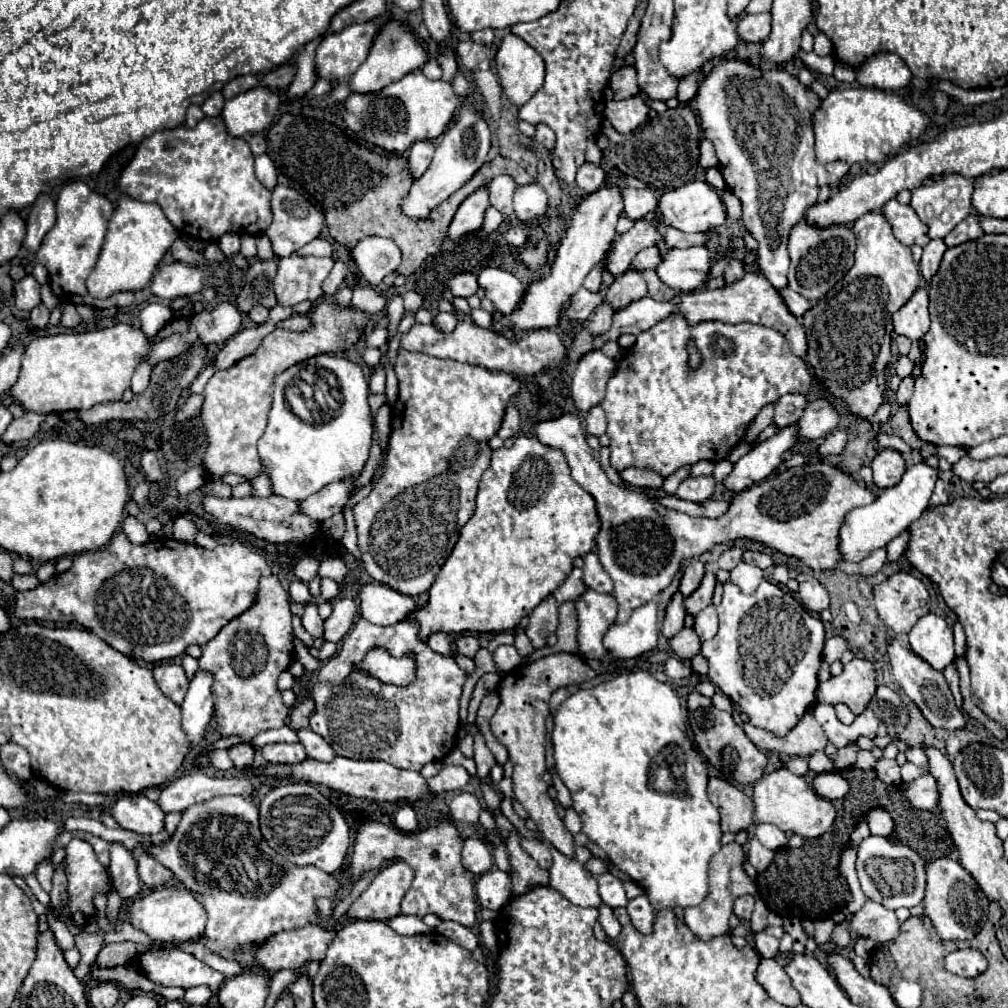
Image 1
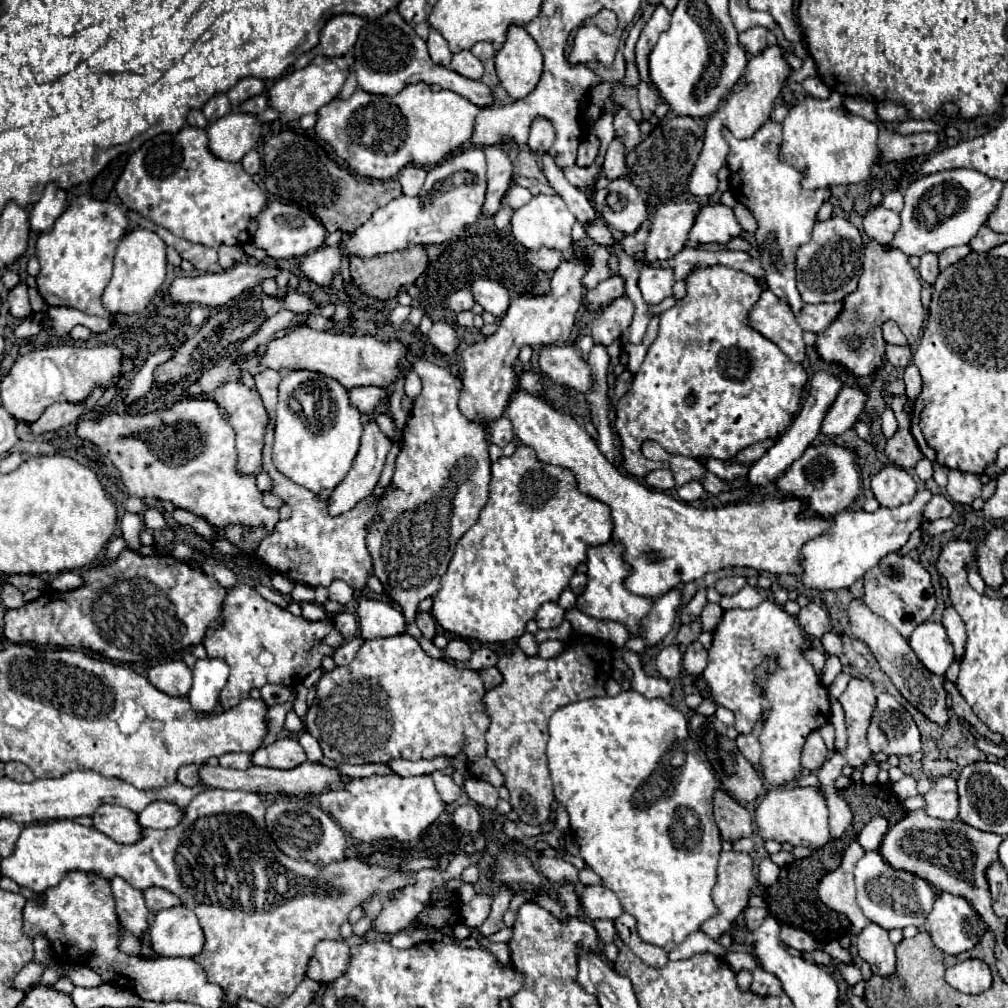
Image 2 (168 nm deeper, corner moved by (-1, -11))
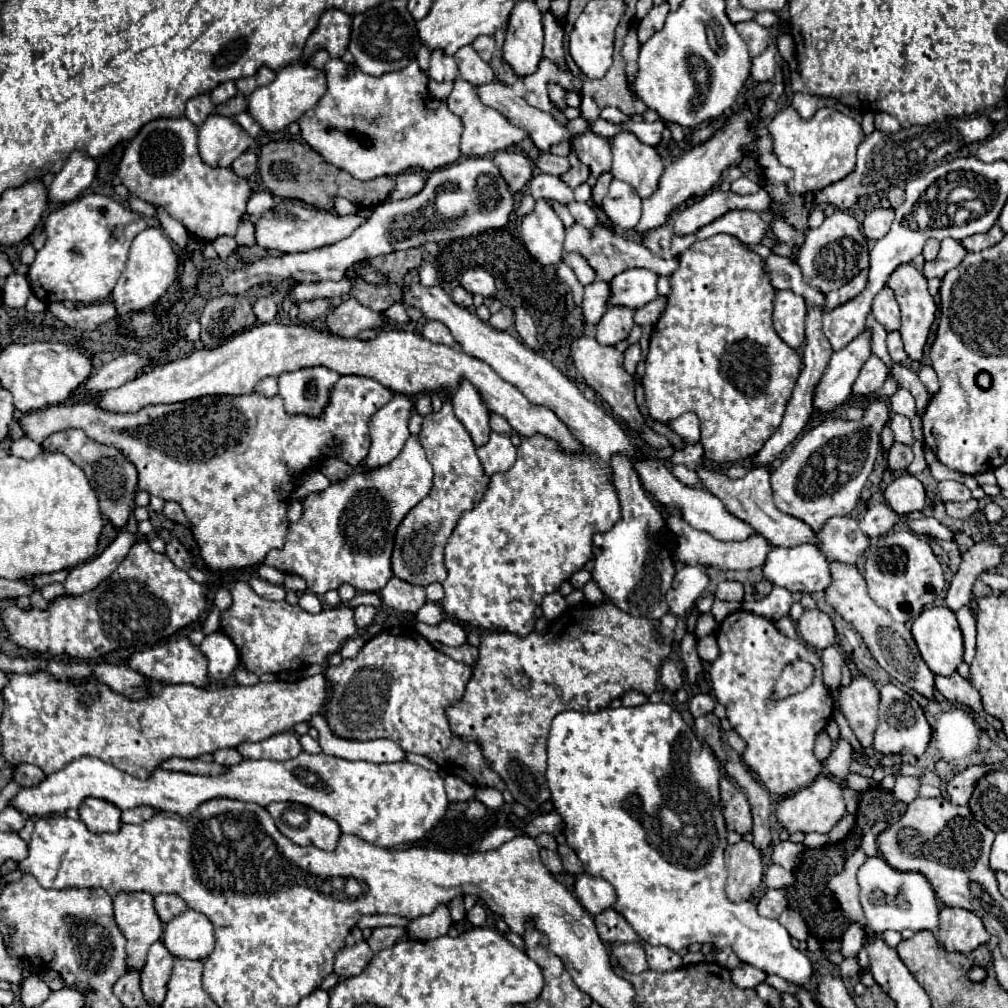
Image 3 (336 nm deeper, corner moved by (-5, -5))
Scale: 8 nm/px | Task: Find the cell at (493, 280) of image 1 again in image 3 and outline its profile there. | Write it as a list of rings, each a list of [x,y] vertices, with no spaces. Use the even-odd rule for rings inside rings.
[[[468,269],[462,275],[462,287],[468,289],[470,293],[478,293],[486,299],[494,299],[494,295],[496,295],[494,277],[484,269]]]

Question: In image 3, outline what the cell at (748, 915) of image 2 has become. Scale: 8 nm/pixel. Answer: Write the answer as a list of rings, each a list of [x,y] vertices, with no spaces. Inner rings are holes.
[[[782,889],[766,891],[762,895],[762,899],[758,901],[758,915],[762,915],[762,917],[776,919],[784,909],[786,909],[786,895]]]

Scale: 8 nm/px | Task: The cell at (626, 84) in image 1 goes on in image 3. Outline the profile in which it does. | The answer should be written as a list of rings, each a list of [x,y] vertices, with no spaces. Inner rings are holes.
[[[622,131],[612,137],[612,175],[630,183],[642,199],[656,193],[658,181],[664,173],[664,163],[656,157],[656,149],[642,143],[634,133]]]

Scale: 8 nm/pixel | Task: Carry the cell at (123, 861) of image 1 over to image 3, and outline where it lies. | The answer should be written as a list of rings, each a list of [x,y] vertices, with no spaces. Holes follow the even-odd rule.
[[[118,893],[114,897],[116,923],[126,937],[128,967],[142,969],[148,947],[160,939],[162,921],[158,919],[150,893]]]

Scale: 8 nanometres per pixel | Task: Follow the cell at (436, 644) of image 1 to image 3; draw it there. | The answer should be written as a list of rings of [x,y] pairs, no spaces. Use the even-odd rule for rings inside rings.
[[[392,577],[380,591],[382,601],[396,613],[416,613],[426,603],[426,589]]]

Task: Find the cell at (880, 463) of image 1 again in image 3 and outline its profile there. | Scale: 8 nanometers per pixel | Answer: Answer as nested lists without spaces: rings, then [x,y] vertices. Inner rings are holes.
[[[898,473],[884,491],[886,503],[898,513],[906,515],[914,509],[922,509],[926,501],[924,485],[910,473]]]

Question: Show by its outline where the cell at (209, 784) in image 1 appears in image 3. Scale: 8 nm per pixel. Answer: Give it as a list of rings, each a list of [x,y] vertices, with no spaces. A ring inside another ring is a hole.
[[[136,807],[136,809],[128,809],[122,813],[122,823],[144,823],[148,819],[152,819],[158,813],[158,809],[154,807]]]

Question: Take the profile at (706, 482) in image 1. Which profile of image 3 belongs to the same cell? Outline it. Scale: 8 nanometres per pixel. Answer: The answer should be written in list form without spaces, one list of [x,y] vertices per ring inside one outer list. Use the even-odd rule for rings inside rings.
[[[684,465],[672,467],[672,473],[674,473],[674,477],[678,477],[678,479],[680,479],[684,485],[688,485],[688,487],[694,487],[694,485],[700,481],[700,479],[698,479],[698,473],[686,469]]]

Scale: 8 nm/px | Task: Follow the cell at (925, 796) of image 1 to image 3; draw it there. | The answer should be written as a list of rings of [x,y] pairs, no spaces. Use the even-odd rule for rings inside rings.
[[[968,767],[964,771],[960,771],[958,775],[954,775],[948,783],[946,783],[946,793],[952,805],[968,805],[968,799],[972,795],[974,783],[988,773],[990,767]]]

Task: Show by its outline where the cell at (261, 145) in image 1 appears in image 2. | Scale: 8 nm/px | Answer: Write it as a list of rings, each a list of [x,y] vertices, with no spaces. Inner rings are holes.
[[[250,151],[248,155],[244,155],[244,159],[240,163],[242,163],[242,167],[244,167],[244,171],[248,175],[258,173],[258,169],[260,169],[260,155],[258,155],[258,151]]]

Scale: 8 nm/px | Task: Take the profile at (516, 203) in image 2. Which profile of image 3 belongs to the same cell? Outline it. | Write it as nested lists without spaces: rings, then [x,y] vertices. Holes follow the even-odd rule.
[[[534,175],[528,183],[528,191],[534,199],[540,199],[540,197],[550,197],[550,199],[556,199],[558,203],[570,203],[574,199],[574,191],[564,185],[560,181],[560,177],[554,177],[554,175]]]

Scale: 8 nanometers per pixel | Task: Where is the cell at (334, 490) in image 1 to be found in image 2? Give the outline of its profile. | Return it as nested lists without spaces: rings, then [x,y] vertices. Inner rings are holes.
[[[368,421],[364,425],[362,439],[360,439],[360,451],[358,451],[358,455],[356,455],[356,459],[352,463],[352,469],[348,471],[348,475],[344,477],[344,481],[330,495],[330,515],[342,515],[342,513],[350,511],[358,501],[362,501],[364,497],[368,497],[374,491],[374,487],[376,487],[378,479],[380,479],[382,467],[386,463],[386,455],[388,455],[390,447],[392,447],[392,439],[386,437],[380,431],[380,427],[378,427],[376,421]]]

